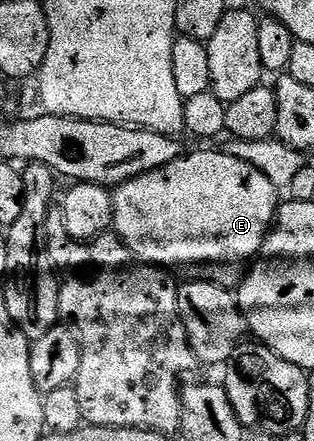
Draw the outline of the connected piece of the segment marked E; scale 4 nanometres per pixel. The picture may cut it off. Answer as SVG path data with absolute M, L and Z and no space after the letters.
M226 150L195 151L192 155L184 153L179 156L177 161L173 161L169 165L165 165L161 169L153 169L153 173L145 173L141 177L133 177L128 183L123 183L121 186L114 188L113 231L114 234L119 236L119 240L132 251L135 257L142 259L145 263L164 269L172 269L171 267L192 267L196 271L194 273L196 276L231 289L242 280L245 274L245 265L250 264L258 256L259 250L263 248L263 243L267 239L267 233L274 224L275 213L281 206L279 195L280 192L273 185L273 181L269 181L269 177L265 177L265 173L261 173L257 169L253 169L253 165L249 165L245 161L227 154Z

